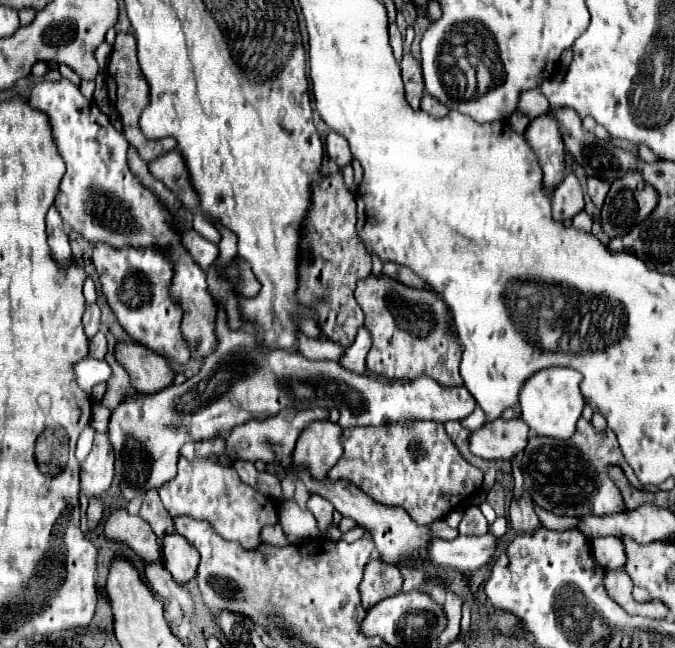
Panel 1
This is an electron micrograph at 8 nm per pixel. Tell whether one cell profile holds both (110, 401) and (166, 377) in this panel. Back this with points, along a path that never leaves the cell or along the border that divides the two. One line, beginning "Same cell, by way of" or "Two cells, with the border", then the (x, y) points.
Two cells, with the border (118, 341), (115, 352), (116, 359), (125, 367), (125, 370), (129, 373), (130, 385), (133, 388), (135, 388), (135, 390), (137, 390), (139, 394)

